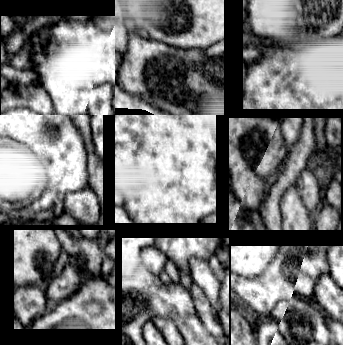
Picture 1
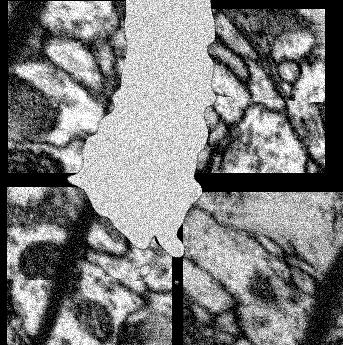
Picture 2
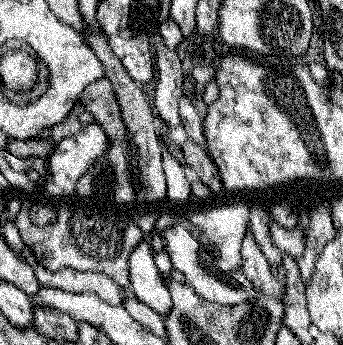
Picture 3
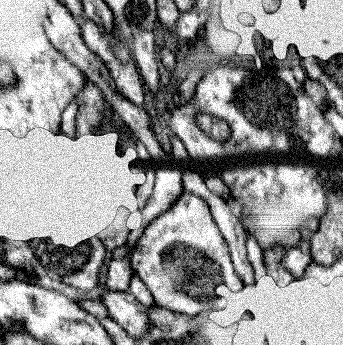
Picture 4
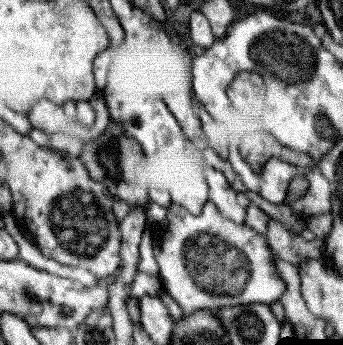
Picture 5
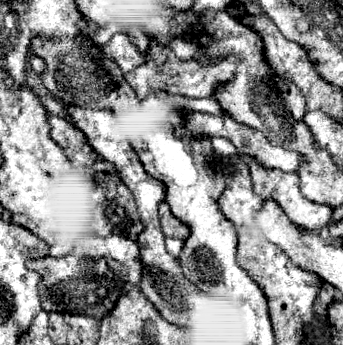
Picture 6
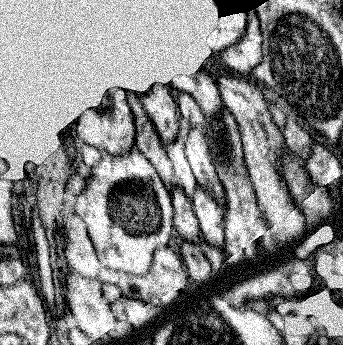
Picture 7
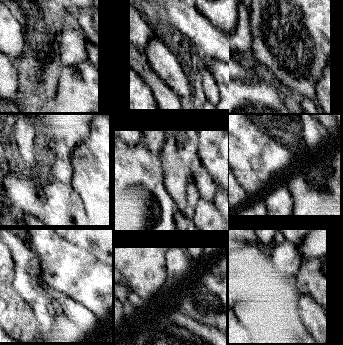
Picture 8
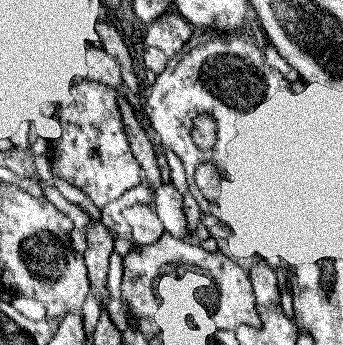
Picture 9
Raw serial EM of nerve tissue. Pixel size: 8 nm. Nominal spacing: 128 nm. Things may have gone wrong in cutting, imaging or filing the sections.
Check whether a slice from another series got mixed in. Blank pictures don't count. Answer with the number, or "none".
6

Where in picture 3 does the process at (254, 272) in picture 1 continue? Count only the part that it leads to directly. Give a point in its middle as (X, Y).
(44, 214)

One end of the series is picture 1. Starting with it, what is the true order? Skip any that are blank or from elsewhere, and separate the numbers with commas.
1, 3, 4, 5, 9, 2, 8, 7

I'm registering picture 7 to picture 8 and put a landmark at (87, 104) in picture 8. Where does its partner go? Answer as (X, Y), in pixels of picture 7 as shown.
(106, 128)

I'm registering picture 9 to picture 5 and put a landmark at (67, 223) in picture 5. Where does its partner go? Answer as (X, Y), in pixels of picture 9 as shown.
(29, 257)

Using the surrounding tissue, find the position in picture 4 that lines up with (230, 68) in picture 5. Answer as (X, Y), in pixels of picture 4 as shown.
(204, 116)

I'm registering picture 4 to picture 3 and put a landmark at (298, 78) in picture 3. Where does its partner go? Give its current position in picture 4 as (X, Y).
(287, 92)

